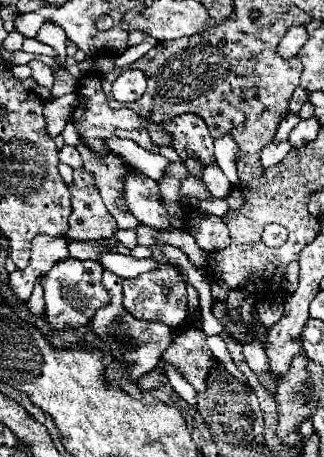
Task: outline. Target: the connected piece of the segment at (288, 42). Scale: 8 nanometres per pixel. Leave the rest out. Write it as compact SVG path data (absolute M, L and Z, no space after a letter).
M294 25L286 31L286 35L282 37L280 45L278 45L278 53L286 59L294 57L298 53L298 49L302 47L302 43L308 39L308 31L304 25Z

